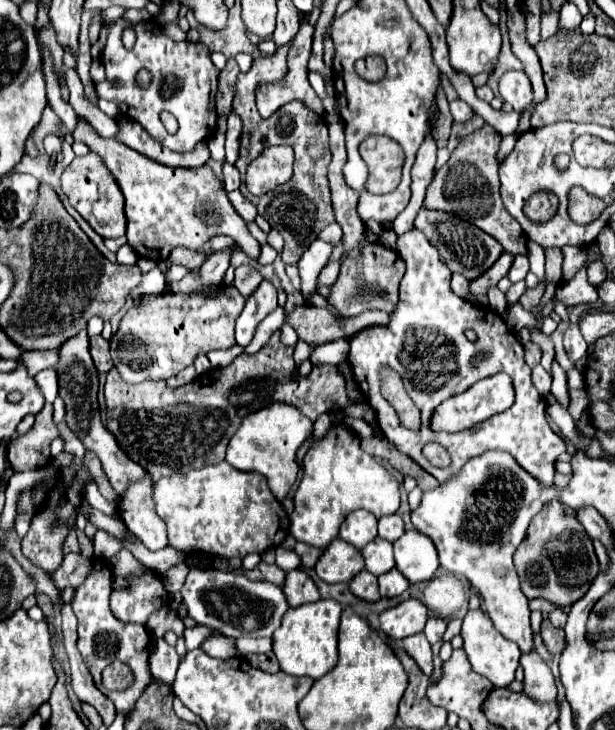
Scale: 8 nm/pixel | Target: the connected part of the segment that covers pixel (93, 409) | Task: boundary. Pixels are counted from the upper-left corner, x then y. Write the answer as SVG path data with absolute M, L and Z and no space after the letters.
M80 332L72 340L64 342L64 346L60 348L60 362L58 362L56 370L58 370L58 376L60 376L60 398L66 402L66 424L68 424L68 428L84 442L84 446L88 450L98 454L112 488L118 494L124 492L124 488L128 488L130 480L140 480L140 476L146 476L146 470L140 464L132 462L118 448L114 436L100 422L100 410L98 410L98 400L96 400L98 372L94 368L90 352L88 352L88 336L86 336L86 332Z

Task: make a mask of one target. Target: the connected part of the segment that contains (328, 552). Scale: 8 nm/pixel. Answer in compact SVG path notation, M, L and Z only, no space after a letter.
M336 538L318 558L314 570L328 584L350 582L352 576L364 570L364 558L362 552L356 550L352 544L344 542L342 538Z

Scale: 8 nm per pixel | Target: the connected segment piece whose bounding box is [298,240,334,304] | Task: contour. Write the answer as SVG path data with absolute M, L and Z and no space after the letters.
M314 240L308 250L302 254L298 262L298 272L300 272L300 292L304 298L304 304L310 304L310 294L316 292L316 280L320 270L326 266L332 254L332 244L324 240Z

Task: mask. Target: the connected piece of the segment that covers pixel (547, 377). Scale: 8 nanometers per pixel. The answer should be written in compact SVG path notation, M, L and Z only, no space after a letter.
M538 364L532 369L532 382L536 389L542 394L546 396L550 393L552 376L546 372L546 370Z

